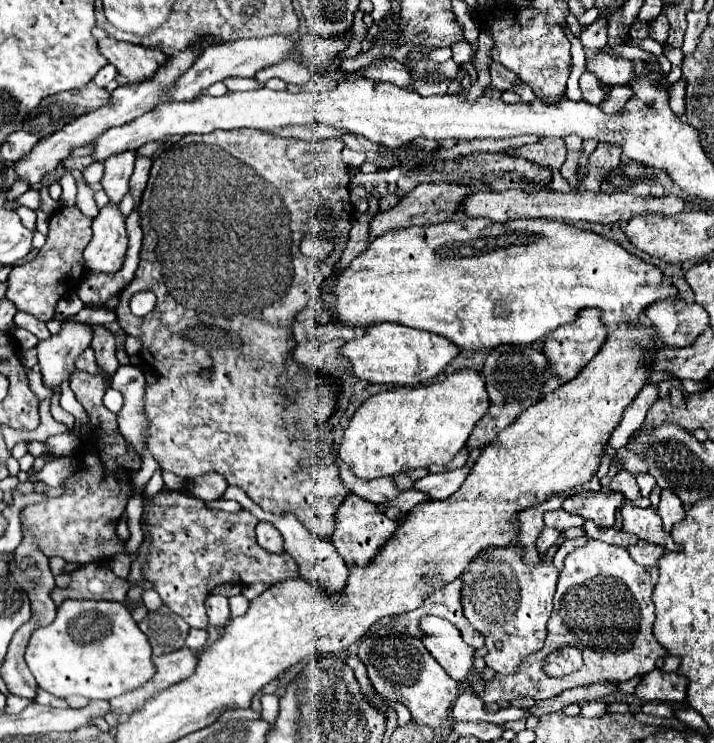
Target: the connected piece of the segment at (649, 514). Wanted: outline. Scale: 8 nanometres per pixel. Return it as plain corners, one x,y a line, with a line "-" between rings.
625,499
621,507
621,517
623,517
623,529
627,533
635,533
639,539
663,545
669,551
681,551
681,545
677,545
671,537
671,533
663,531
661,517
657,515
655,507
637,507
629,499

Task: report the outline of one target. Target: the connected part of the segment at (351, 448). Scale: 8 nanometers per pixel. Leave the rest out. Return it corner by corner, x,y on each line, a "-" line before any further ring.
461,369
441,383
421,387
393,387
381,391
353,413
345,429
341,459
361,479
395,475
415,467
447,465
467,443
477,421
489,409
489,395
483,377
475,369

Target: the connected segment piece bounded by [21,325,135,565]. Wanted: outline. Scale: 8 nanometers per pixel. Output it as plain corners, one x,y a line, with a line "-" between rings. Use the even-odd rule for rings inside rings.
93,325
93,339
91,349
95,351
99,375
89,375
83,371
77,371
71,379
71,389
77,397
77,401
85,407
85,411
91,417
91,427
95,435
95,451
81,451
79,461
81,467
75,475
67,479
69,493
57,499
49,499
43,503
29,505
21,511
21,523
25,529
31,529
31,533
37,537
43,553
47,557
63,557
67,561
75,563
105,563
119,551
123,551
123,543
115,535
115,527
107,525
107,517
115,517
119,521
121,511
125,509
127,497
131,493
129,487
129,475
135,473
131,465
127,465
127,445
123,445
123,437
119,437
117,431
117,417
103,405
103,395
107,391
105,373
113,375
119,367
119,361
115,357
115,335
105,325
-
125,475
127,481
119,483
117,477

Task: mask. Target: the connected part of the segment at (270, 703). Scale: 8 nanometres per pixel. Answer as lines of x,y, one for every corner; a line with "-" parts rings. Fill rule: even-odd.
263,695
261,697
261,705
263,705
263,711
261,711
261,719
267,721
271,727
273,727
273,721
277,719
279,715
279,695

